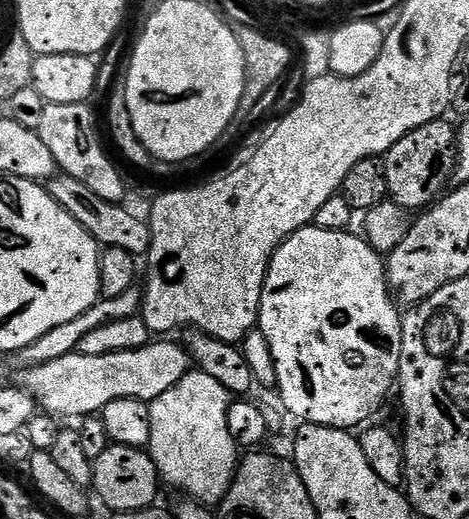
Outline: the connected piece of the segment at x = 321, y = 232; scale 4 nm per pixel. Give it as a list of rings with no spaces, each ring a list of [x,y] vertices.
[[[310,224],[304,229],[298,230],[294,235],[290,235],[284,242],[281,243],[276,249],[276,253],[272,257],[272,262],[268,268],[268,274],[264,280],[264,286],[262,287],[262,299],[260,300],[260,320],[258,327],[266,335],[266,343],[270,343],[270,355],[274,355],[274,367],[276,368],[276,384],[275,388],[278,390],[278,401],[282,406],[285,405],[294,416],[297,417],[297,422],[307,423],[310,425],[325,425],[327,429],[343,429],[345,431],[352,431],[357,428],[362,419],[367,419],[370,415],[374,415],[376,411],[386,405],[388,400],[388,392],[393,392],[394,386],[397,384],[400,376],[400,352],[402,351],[402,327],[404,322],[402,320],[401,310],[398,308],[397,302],[394,300],[392,291],[388,287],[388,275],[386,272],[386,261],[381,254],[377,253],[371,245],[368,244],[367,240],[363,236],[357,235],[355,237],[352,231],[345,231],[339,233],[338,231],[326,231],[325,229],[319,229],[316,224]]]

